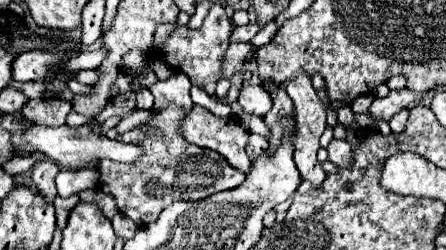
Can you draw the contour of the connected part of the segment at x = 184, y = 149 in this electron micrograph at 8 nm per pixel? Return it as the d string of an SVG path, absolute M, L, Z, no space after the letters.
M174 71L168 79L150 85L148 89L154 95L154 107L150 125L154 131L142 131L138 127L122 133L118 139L142 143L144 157L136 163L116 163L104 159L98 163L100 169L100 189L110 193L116 199L120 213L130 217L136 223L152 223L158 219L160 211L166 209L174 201L198 201L208 195L234 189L244 181L244 173L234 169L224 157L212 149L204 149L198 145L190 145L184 141L180 123L192 111L194 103L190 99L190 79L182 71Z

